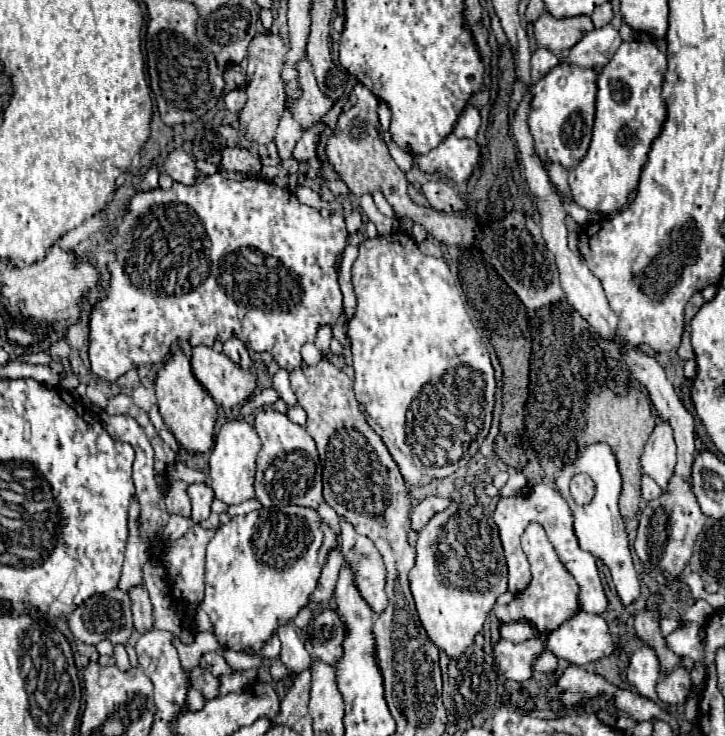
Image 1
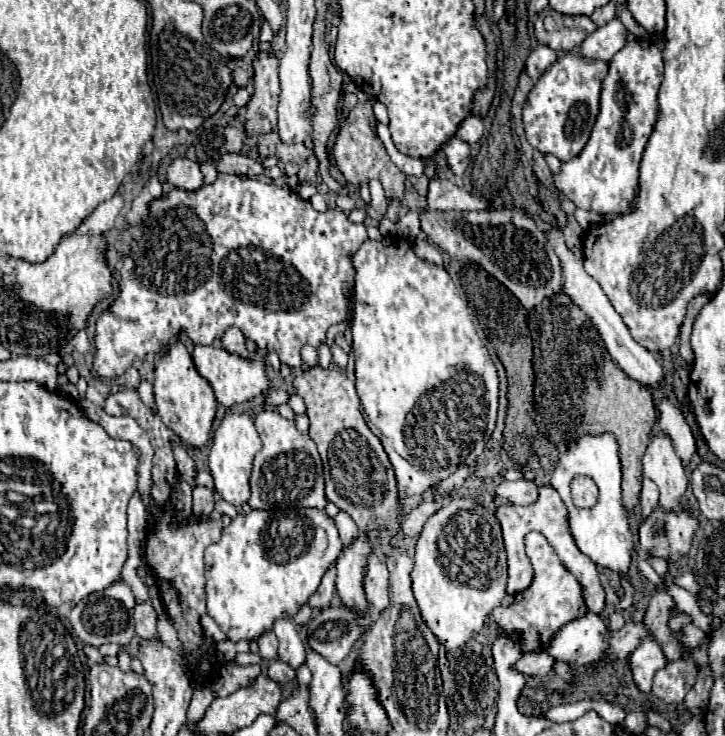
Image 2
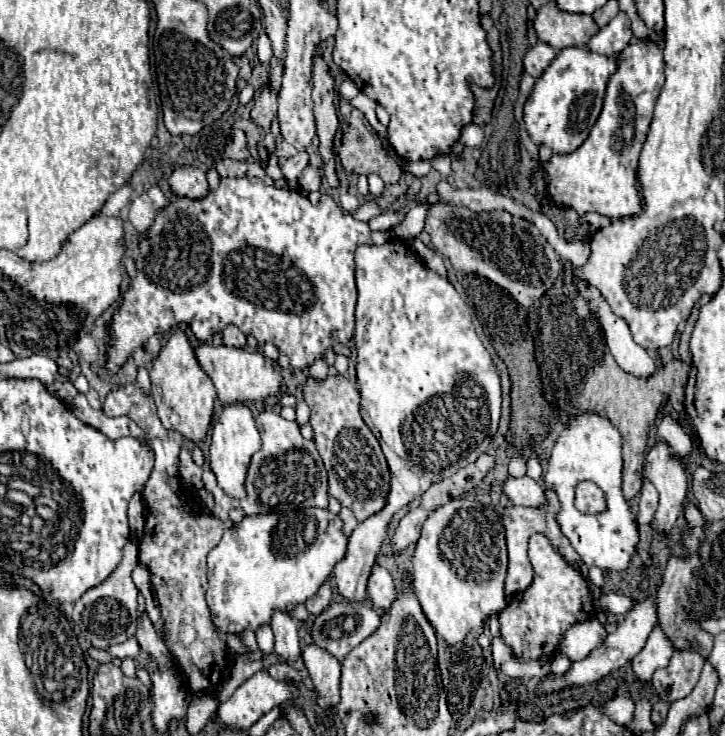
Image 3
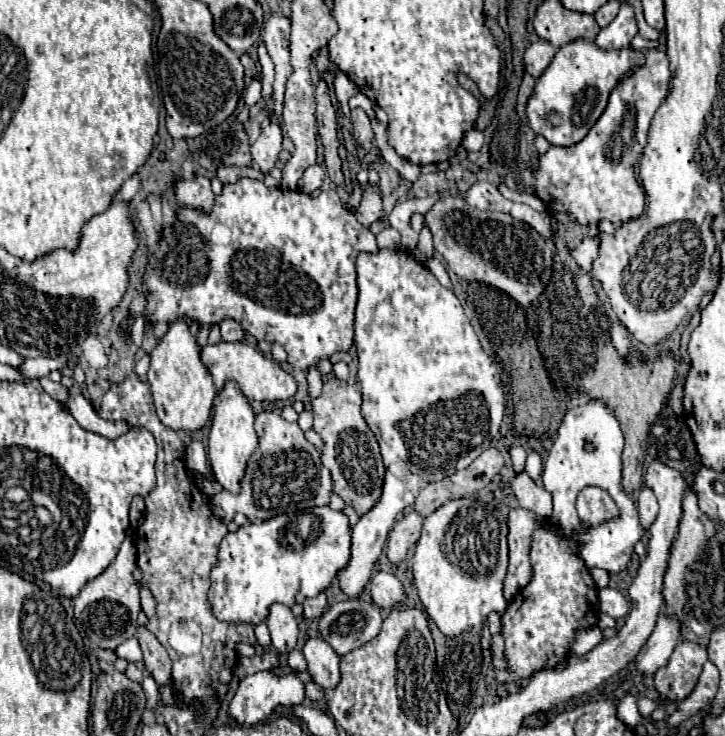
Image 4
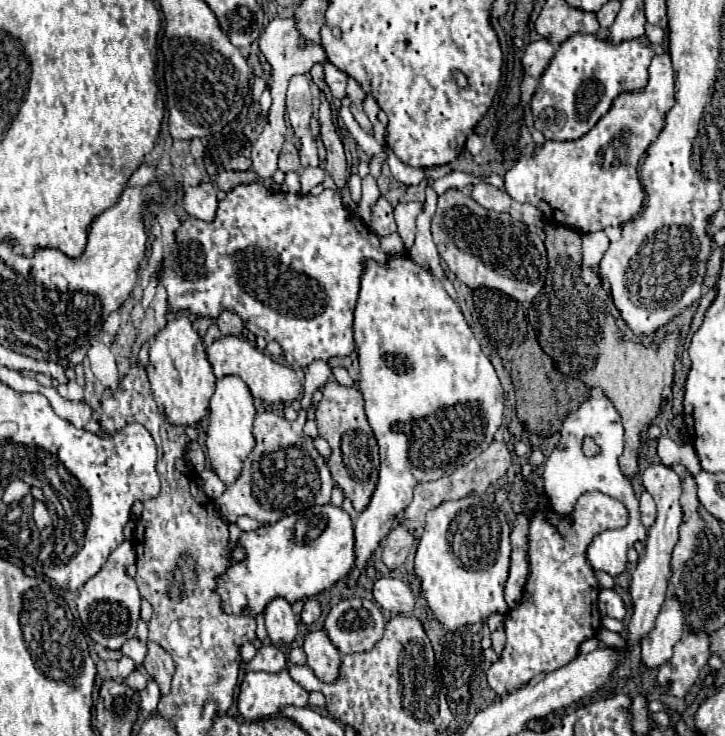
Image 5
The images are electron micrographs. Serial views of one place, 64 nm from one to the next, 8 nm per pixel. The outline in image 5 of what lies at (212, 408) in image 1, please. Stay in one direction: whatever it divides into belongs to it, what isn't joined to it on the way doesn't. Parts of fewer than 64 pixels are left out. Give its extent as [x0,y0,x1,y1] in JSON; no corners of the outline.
[146,316,216,426]

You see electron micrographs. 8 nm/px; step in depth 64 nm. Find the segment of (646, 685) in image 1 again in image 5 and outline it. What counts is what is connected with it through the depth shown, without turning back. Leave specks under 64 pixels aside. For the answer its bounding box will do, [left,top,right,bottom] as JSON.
[642,592,686,668]

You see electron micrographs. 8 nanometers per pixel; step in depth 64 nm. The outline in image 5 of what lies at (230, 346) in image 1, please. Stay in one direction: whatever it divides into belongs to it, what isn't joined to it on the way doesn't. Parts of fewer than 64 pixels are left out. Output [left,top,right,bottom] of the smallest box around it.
[216,310,244,336]

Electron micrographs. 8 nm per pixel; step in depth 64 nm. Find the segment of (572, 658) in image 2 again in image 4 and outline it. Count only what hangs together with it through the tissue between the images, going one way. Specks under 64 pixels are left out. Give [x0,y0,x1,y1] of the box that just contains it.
[572,628,602,656]

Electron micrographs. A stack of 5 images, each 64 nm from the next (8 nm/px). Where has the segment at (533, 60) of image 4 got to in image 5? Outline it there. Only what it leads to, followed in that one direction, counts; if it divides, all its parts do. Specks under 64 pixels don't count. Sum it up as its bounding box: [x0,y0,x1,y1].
[522,40,556,78]

